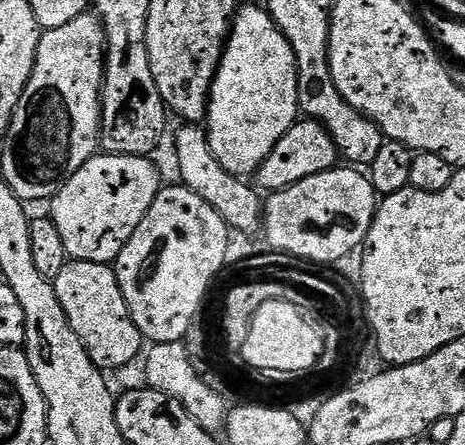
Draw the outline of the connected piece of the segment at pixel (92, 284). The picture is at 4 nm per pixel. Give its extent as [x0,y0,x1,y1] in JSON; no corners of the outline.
[52,260,143,369]

